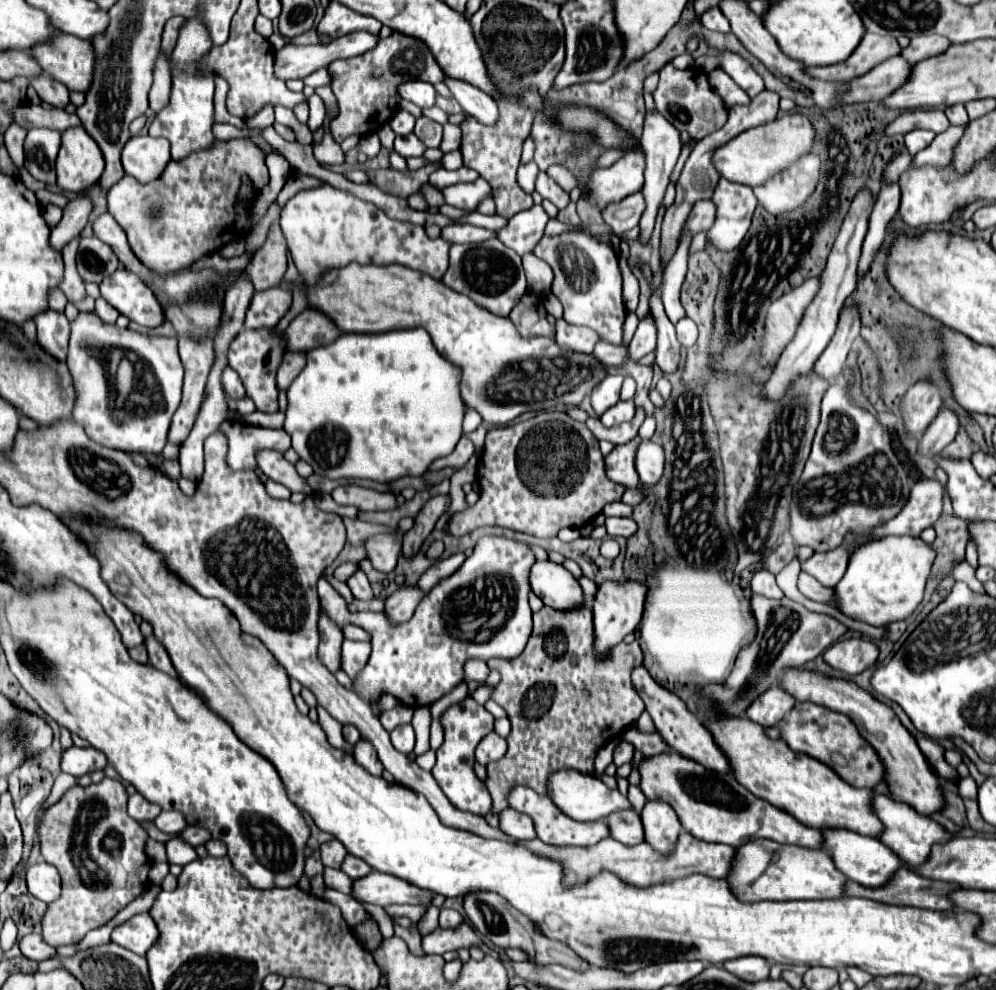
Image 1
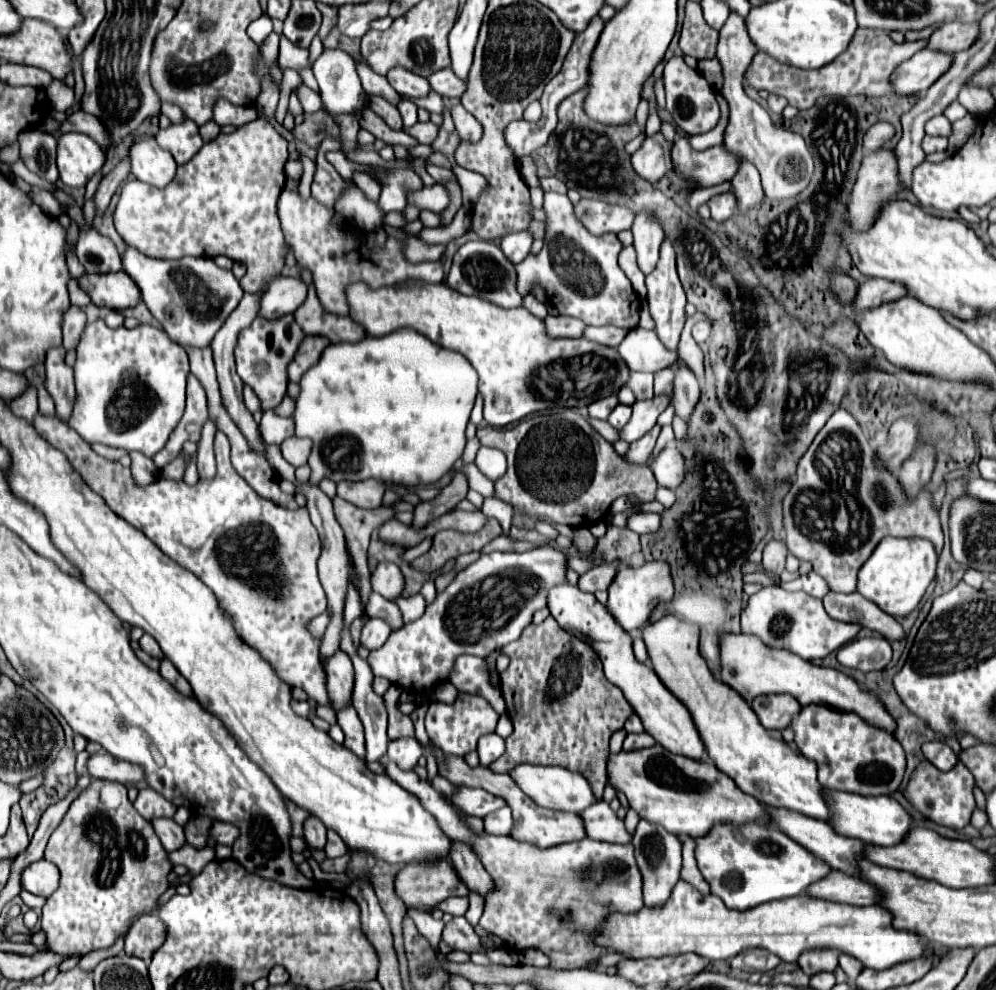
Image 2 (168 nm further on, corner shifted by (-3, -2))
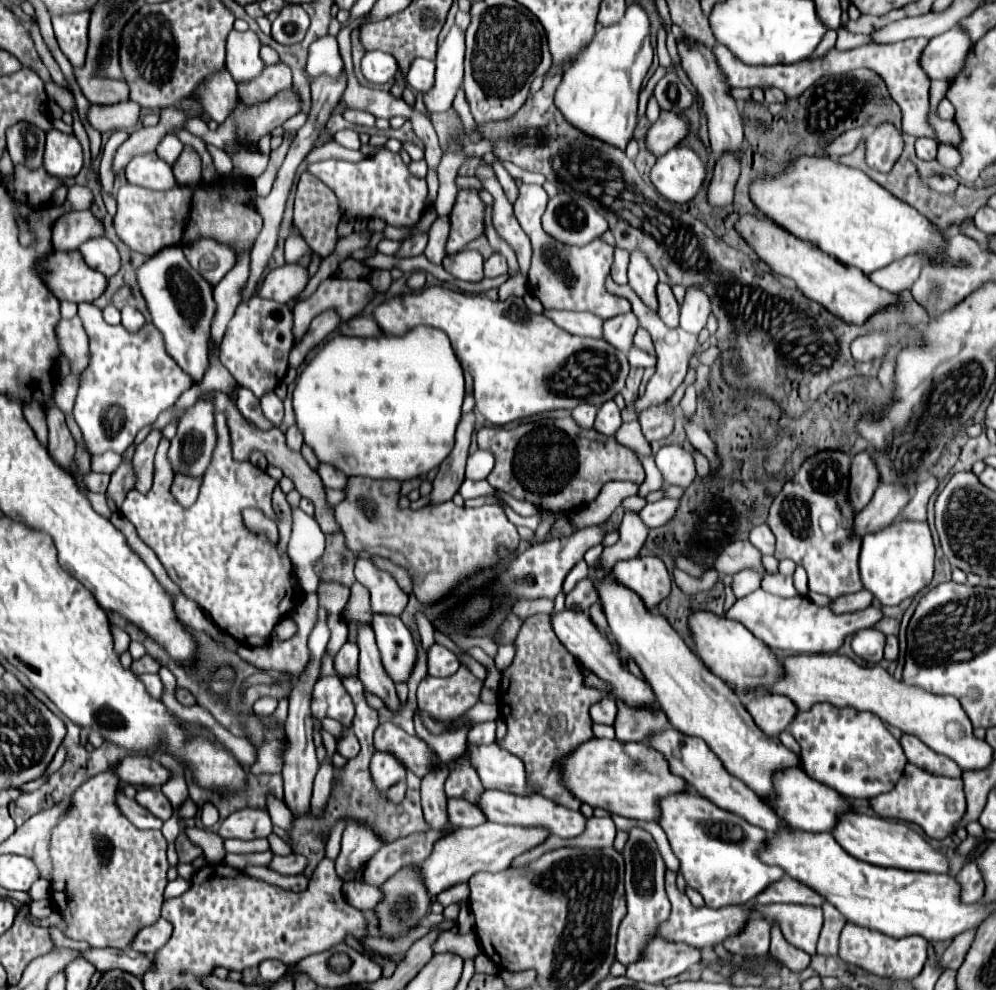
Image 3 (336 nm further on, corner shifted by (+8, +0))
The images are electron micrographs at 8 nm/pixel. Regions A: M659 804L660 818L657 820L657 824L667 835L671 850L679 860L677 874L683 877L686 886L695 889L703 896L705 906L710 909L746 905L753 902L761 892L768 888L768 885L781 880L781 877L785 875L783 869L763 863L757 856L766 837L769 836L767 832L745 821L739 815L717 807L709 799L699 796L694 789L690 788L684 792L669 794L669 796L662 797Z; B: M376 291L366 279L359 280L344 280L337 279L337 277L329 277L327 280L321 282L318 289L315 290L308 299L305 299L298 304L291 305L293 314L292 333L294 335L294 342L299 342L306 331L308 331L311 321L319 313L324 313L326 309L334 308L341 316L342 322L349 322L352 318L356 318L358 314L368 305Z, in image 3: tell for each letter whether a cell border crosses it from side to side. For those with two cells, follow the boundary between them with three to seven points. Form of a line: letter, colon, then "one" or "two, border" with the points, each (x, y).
A: one
B: one

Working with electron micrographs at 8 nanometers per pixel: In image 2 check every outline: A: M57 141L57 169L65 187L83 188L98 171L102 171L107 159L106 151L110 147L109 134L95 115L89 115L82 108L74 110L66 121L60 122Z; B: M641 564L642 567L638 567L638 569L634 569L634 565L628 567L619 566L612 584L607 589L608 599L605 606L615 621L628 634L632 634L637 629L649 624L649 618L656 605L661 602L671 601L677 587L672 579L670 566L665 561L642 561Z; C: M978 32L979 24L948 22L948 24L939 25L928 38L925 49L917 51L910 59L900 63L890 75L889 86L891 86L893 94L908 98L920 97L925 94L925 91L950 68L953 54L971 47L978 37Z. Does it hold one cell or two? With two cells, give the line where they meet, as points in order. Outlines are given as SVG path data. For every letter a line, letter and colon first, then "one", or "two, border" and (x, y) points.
A: two, border (58, 136), (69, 131), (87, 134), (105, 152)
B: one
C: two, border (925, 49), (930, 48), (952, 54)

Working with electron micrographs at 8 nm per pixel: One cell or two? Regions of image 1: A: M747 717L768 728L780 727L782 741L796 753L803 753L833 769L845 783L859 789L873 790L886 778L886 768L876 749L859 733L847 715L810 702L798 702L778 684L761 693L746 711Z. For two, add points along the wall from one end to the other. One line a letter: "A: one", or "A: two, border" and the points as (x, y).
A: two, border (797, 701), (780, 719), (777, 723), (778, 725)

